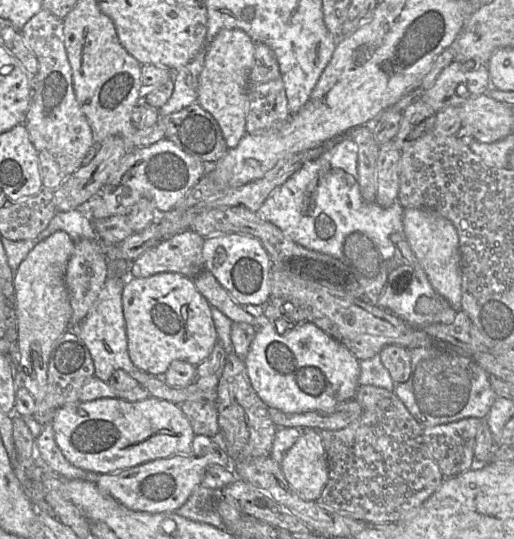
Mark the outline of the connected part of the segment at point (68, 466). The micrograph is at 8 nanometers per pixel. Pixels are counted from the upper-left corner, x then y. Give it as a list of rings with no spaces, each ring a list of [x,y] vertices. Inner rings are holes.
[[[51,424],[42,426],[41,433],[35,438],[37,454],[40,456],[44,464],[53,473],[64,480],[84,480],[96,483],[101,474],[87,471],[72,465],[63,455],[61,449],[55,441],[54,431]]]

